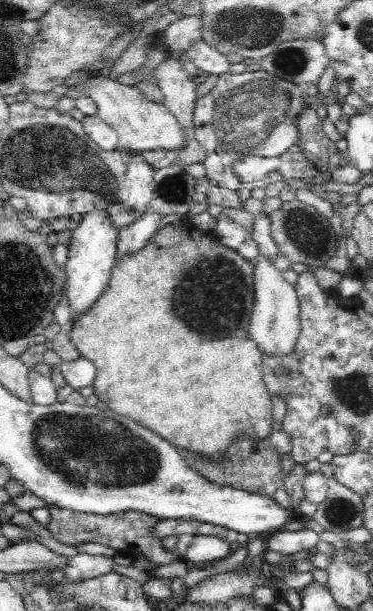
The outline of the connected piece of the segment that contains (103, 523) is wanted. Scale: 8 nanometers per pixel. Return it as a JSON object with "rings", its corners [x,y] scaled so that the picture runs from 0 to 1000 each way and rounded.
{"rings":[[[126,827],[134,835],[134,856],[123,859],[145,882],[177,892],[214,892],[217,889],[273,889],[311,903],[354,912],[367,921],[405,918],[416,925],[450,925],[485,915],[472,897],[445,899],[434,887],[440,882],[416,882],[405,876],[413,864],[432,851],[405,848],[402,843],[375,836],[338,836],[338,840],[300,843],[220,841],[204,836],[166,835],[161,830]]]}

